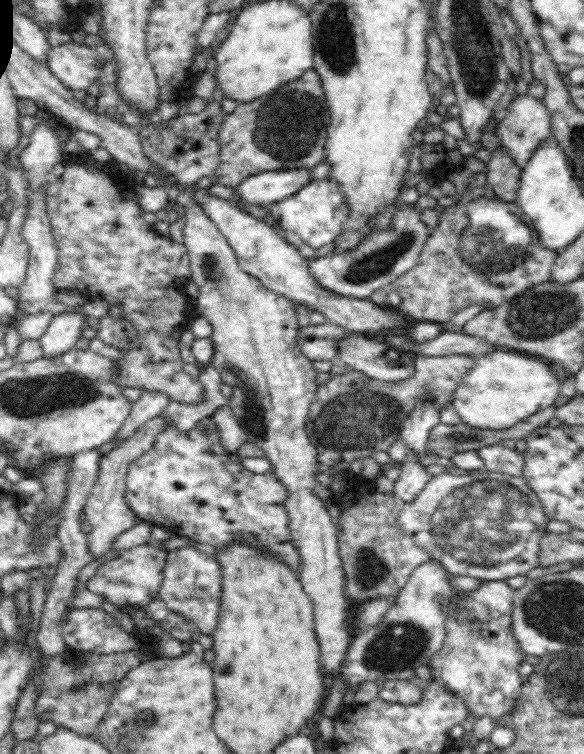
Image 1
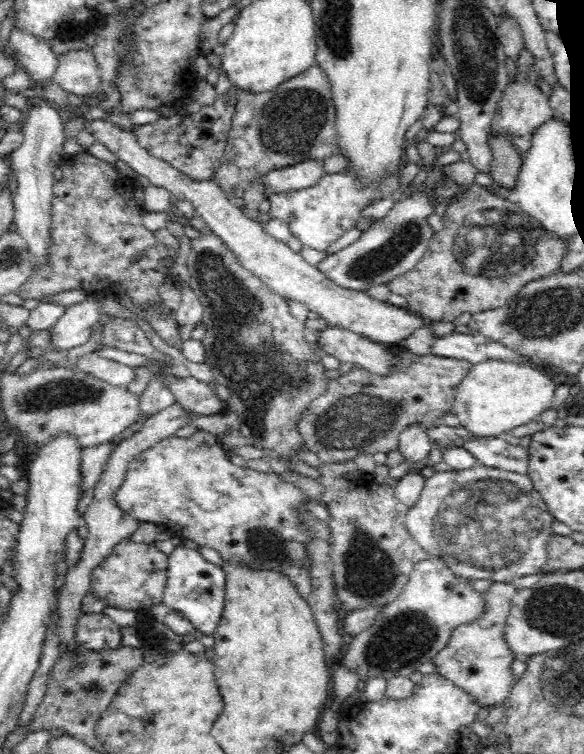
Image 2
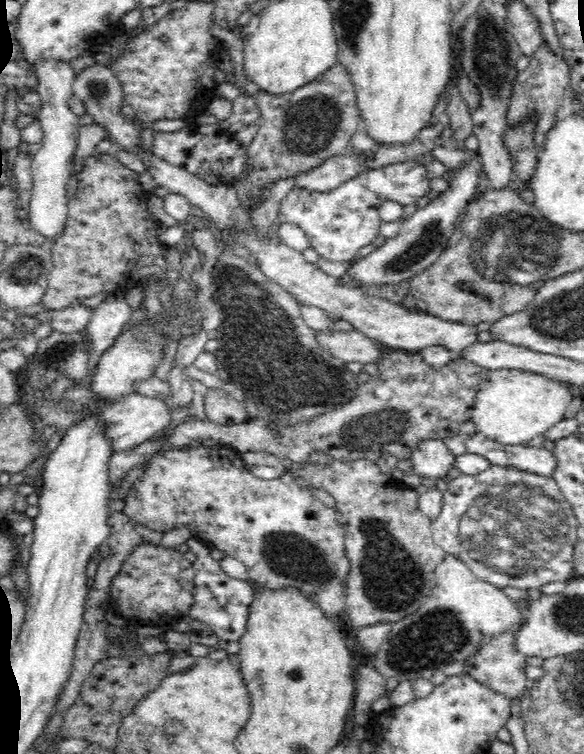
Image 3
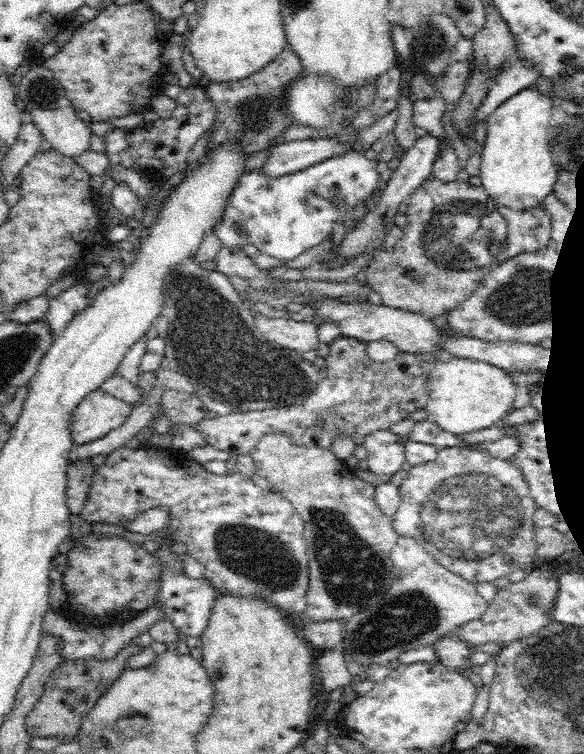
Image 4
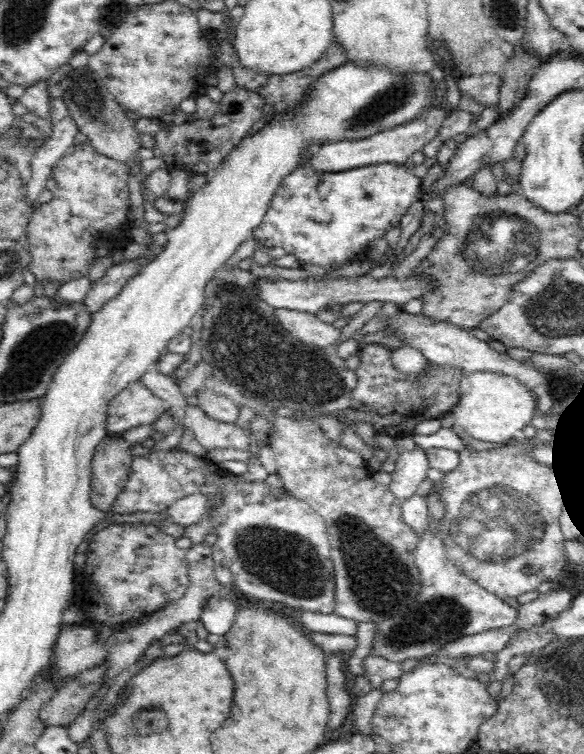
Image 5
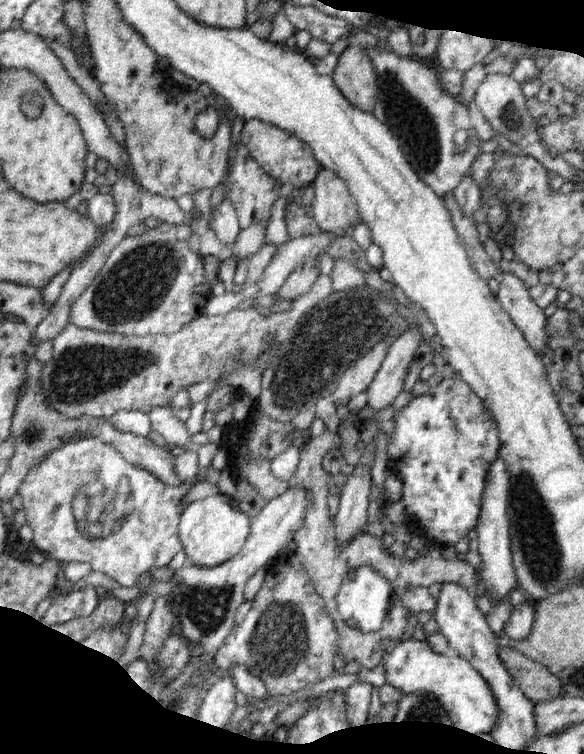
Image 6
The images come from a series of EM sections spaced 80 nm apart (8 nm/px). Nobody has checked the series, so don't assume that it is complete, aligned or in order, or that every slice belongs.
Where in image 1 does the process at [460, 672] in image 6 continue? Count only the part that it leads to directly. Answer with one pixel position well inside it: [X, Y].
[557, 206]

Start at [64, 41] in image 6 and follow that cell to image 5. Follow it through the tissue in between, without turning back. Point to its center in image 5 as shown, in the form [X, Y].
[55, 743]

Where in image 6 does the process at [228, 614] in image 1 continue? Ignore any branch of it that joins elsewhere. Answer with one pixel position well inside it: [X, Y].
[0, 236]

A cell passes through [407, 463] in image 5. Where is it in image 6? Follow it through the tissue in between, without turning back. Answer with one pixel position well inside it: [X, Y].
[162, 422]

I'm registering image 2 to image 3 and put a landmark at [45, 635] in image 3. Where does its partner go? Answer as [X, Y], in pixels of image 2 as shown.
[23, 625]

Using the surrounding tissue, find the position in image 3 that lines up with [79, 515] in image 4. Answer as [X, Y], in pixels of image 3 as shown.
[124, 517]

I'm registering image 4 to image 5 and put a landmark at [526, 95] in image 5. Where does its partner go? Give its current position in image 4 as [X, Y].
[486, 86]

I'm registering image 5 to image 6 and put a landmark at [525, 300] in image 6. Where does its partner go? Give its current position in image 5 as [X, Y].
[168, 191]

